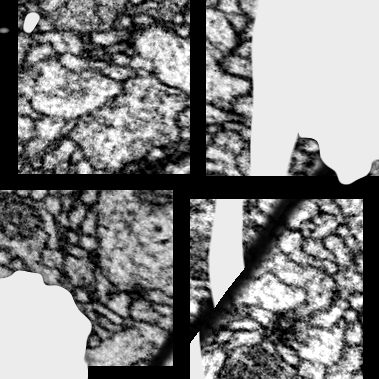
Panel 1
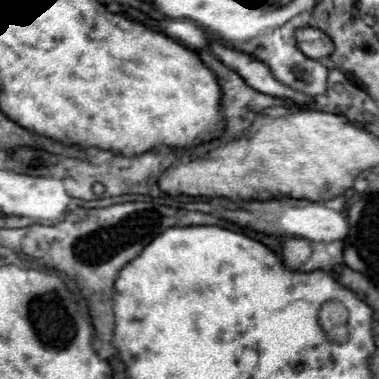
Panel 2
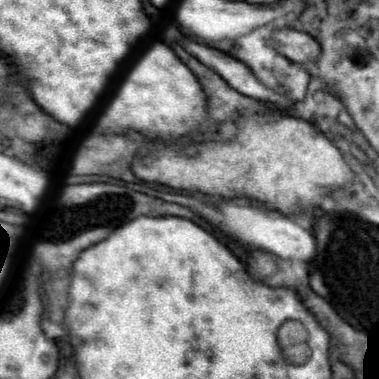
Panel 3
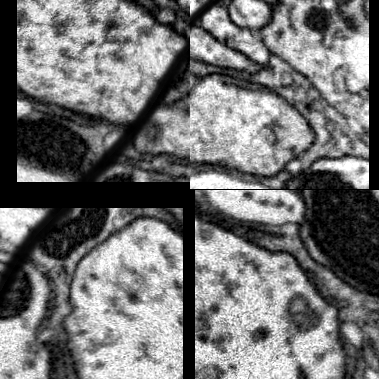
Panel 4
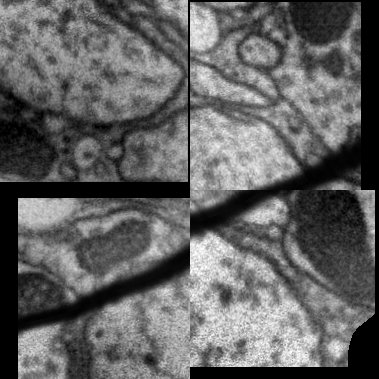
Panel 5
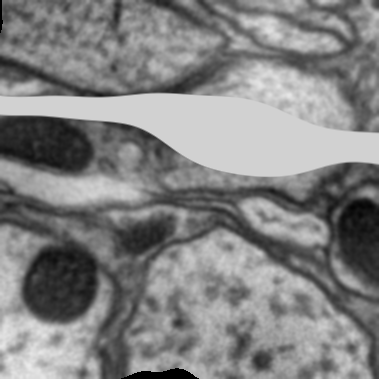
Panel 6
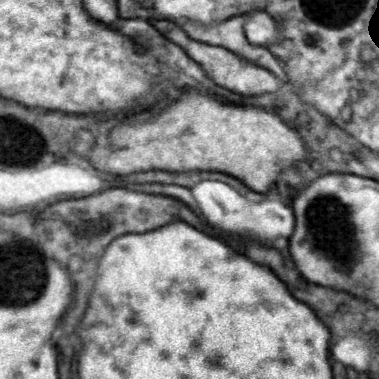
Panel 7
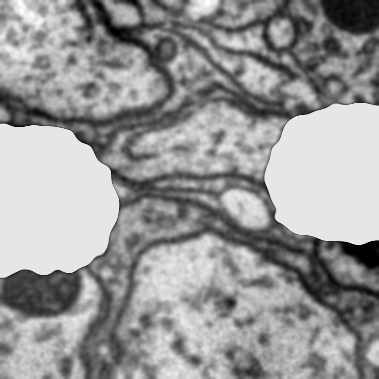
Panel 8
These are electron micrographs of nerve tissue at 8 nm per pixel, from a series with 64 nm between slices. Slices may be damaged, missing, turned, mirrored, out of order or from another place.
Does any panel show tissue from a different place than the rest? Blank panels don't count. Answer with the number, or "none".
1

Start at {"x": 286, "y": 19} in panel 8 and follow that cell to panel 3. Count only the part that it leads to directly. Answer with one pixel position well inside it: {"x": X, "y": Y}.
{"x": 298, "y": 47}

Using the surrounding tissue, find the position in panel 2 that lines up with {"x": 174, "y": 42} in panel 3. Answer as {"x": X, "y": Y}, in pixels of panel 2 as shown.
{"x": 198, "y": 47}

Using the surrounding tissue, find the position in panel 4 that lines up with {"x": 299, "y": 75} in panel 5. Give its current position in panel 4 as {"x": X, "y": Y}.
{"x": 284, "y": 33}

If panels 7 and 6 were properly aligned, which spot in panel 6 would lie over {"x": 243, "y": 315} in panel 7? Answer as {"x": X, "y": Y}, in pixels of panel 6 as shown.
{"x": 288, "y": 319}

